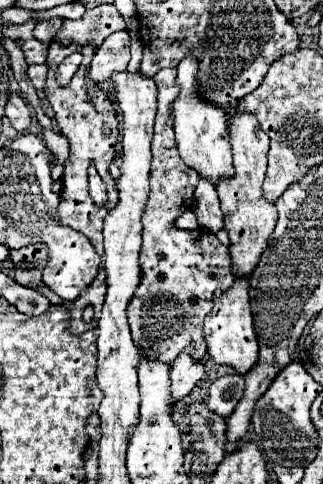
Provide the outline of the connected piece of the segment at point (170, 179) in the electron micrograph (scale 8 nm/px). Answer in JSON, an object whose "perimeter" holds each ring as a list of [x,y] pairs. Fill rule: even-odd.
{"perimeter":[[[161,69],[153,81],[159,89],[159,109],[157,109],[157,123],[155,123],[155,137],[153,137],[153,163],[151,163],[151,193],[147,201],[147,209],[143,213],[143,247],[141,247],[141,283],[135,289],[135,295],[127,307],[129,315],[129,327],[133,335],[135,347],[151,359],[159,359],[161,363],[173,363],[179,353],[191,355],[195,361],[203,361],[207,355],[207,345],[203,339],[203,319],[211,313],[213,309],[213,293],[217,289],[227,291],[231,289],[233,283],[233,271],[231,271],[231,257],[229,249],[215,237],[211,235],[211,245],[209,245],[209,233],[203,229],[193,231],[183,231],[175,227],[175,219],[191,207],[193,201],[193,191],[197,187],[199,175],[195,171],[187,169],[183,159],[177,153],[177,143],[175,143],[175,131],[173,131],[173,117],[171,117],[171,103],[179,95],[179,85],[175,83],[177,69]]]}

